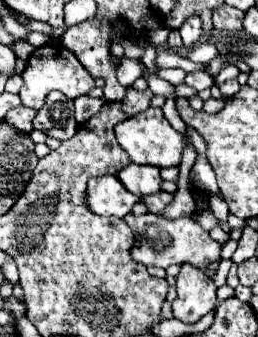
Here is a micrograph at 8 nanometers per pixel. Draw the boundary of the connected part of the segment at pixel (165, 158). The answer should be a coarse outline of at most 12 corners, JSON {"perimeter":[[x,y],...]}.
{"perimeter":[[162,109],[116,125],[132,163],[176,167],[186,147]]}

